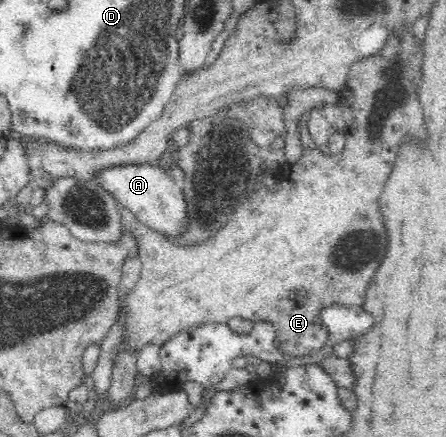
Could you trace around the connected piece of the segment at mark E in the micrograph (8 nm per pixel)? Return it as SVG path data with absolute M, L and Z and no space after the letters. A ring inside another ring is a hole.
M405 28L405 29L404 29L404 30L397 30L397 31L396 31L396 32L395 32L395 33L394 33L394 34L391 34L391 35L390 35L390 38L389 38L389 39L388 39L388 40L387 40L387 41L386 41L386 44L385 44L385 45L384 45L384 46L383 46L383 49L380 49L380 50L379 50L379 51L378 51L378 52L377 52L377 53L376 53L376 54L375 54L375 55L371 55L371 56L367 56L367 57L364 57L364 58L363 58L363 59L357 59L357 61L355 61L355 63L353 63L353 64L352 64L352 65L351 65L351 66L350 66L350 69L349 69L349 73L348 73L348 75L347 75L347 76L346 76L346 78L347 78L347 81L346 81L346 85L345 85L345 90L344 90L344 91L343 91L343 95L344 95L344 96L346 96L346 97L345 97L345 99L343 99L343 100L342 100L342 102L341 102L341 103L338 103L338 104L337 104L337 105L338 105L338 106L339 106L339 107L340 107L340 108L342 108L342 115L343 115L343 116L344 116L344 117L345 117L345 121L346 121L346 127L345 127L345 129L344 129L344 131L343 131L343 133L344 133L344 135L345 135L345 136L346 136L346 144L345 144L345 145L344 145L344 148L343 148L343 149L342 149L342 152L341 152L341 153L340 153L340 154L328 154L328 153L327 153L327 152L325 152L325 151L323 151L323 150L321 150L321 149L319 149L319 147L316 147L316 148L314 148L314 149L311 149L311 148L305 148L305 147L302 147L302 156L301 156L301 157L300 157L300 158L299 158L299 159L298 159L298 160L297 160L297 161L296 161L296 162L295 162L295 163L290 163L290 165L291 165L291 167L283 167L283 175L279 175L279 179L278 179L278 187L277 187L277 188L276 188L276 189L275 189L275 191L273 191L273 190L269 190L269 189L268 189L268 188L267 188L267 186L265 186L265 184L263 184L263 183L261 183L261 184L259 184L259 185L257 185L257 187L256 187L256 189L255 189L255 190L253 190L253 193L250 193L250 194L249 194L249 195L248 195L248 198L247 198L247 199L246 199L246 200L244 200L244 201L243 201L243 202L241 202L241 203L240 203L240 204L239 204L239 207L236 207L236 208L235 208L235 211L234 211L234 212L233 212L233 213L232 213L232 214L231 214L231 215L230 215L230 218L229 218L229 221L228 221L228 222L227 222L227 223L226 223L226 226L225 226L225 227L222 227L222 228L221 228L221 229L220 229L220 230L219 230L219 231L218 231L218 232L217 232L217 233L216 233L216 234L215 234L215 235L214 235L214 236L213 236L213 237L212 237L212 238L211 238L211 239L209 239L209 240L207 240L207 241L205 241L205 242L199 242L199 243L196 243L196 244L195 244L195 245L190 245L190 246L181 246L181 245L177 245L177 244L175 244L175 243L173 243L173 241L172 241L172 240L168 240L168 239L167 239L167 238L166 238L166 236L163 236L163 235L162 235L162 234L160 234L160 233L157 233L157 232L156 232L156 231L153 231L153 230L152 230L152 229L151 229L151 228L150 228L150 227L147 227L147 226L146 226L146 225L143 225L143 223L141 223L141 222L140 222L140 221L139 221L139 220L138 220L138 219L137 219L137 218L136 218L136 217L135 217L135 214L133 214L133 213L131 213L131 210L128 210L128 209L127 209L127 208L126 208L126 207L125 207L125 206L123 206L123 205L121 205L121 204L119 204L119 203L118 203L118 204L117 204L117 209L118 209L118 210L119 210L119 213L120 213L120 214L121 214L121 217L120 217L120 218L121 218L121 221L122 221L122 228L123 228L123 229L124 229L124 231L128 231L128 232L129 232L129 233L132 233L132 236L133 236L133 237L134 237L134 238L135 238L135 241L136 241L136 242L137 242L137 245L138 245L138 258L139 258L139 259L140 259L140 260L141 260L141 263L142 263L142 266L141 266L141 271L140 271L140 276L139 276L139 277L138 277L138 280L137 280L137 281L136 281L136 282L135 282L135 285L134 285L134 286L133 286L133 291L131 291L131 293L129 293L129 295L127 295L127 297L125 297L125 299L123 299L123 301L120 301L120 310L123 310L123 311L124 311L124 312L127 312L127 319L125 319L125 327L123 327L123 339L121 339L121 343L119 343L119 344L117 344L117 345L116 345L116 351L115 351L115 353L114 353L114 359L115 359L115 355L117 355L117 352L119 352L119 351L121 351L121 349L124 349L124 351L129 351L129 349L132 349L132 351L137 351L137 352L139 352L139 351L140 351L140 349L143 349L143 347L145 347L145 345L149 345L149 344L155 344L155 345L158 345L158 346L159 346L159 347L161 347L161 345L165 345L165 344L167 344L167 343L168 343L168 342L169 342L169 341L170 341L170 340L171 340L171 339L172 339L172 338L173 338L173 337L174 337L174 336L175 336L175 335L176 335L176 334L179 334L179 333L180 333L180 332L183 332L183 331L184 331L184 330L189 330L189 329L190 329L190 328L197 328L197 327L198 327L198 326L199 326L199 327L201 327L201 326L203 326L203 325L206 325L206 324L213 324L213 325L217 325L217 324L228 324L228 322L229 322L229 321L230 321L230 320L231 320L231 319L234 319L234 318L242 318L242 319L249 319L249 320L250 320L250 321L253 321L253 322L267 322L267 323L269 323L269 326L270 326L270 328L272 328L272 329L275 329L275 331L276 331L276 337L275 337L275 344L274 344L274 345L275 345L275 346L276 346L276 347L277 347L277 349L278 349L278 350L279 350L279 351L281 351L281 354L283 354L283 355L284 355L284 356L290 356L290 357L291 357L291 358L302 358L302 357L304 357L304 356L311 356L311 355L312 355L312 354L315 354L315 353L318 353L318 352L317 352L317 351L319 351L319 350L321 350L321 347L323 347L323 345L325 345L325 344L327 344L327 343L328 343L328 332L327 332L327 329L326 329L326 328L325 328L325 327L324 327L324 324L323 324L323 321L322 321L322 320L321 320L321 317L320 317L320 314L321 314L321 313L322 313L322 311L323 311L323 310L325 310L325 309L326 309L326 308L329 308L329 307L332 307L332 306L333 306L333 305L337 305L337 306L344 306L344 307L347 307L347 308L357 308L357 309L359 309L359 308L362 308L362 307L363 307L363 303L364 303L364 300L365 300L365 299L366 299L366 294L367 294L367 288L368 288L368 287L367 287L367 281L369 281L369 283L371 283L371 279L373 279L373 275L375 275L375 271L377 271L377 269L379 269L379 265L381 265L381 261L383 261L383 257L385 257L385 255L387 255L387 229L385 229L385 223L383 223L383 215L381 215L381 213L379 213L379 203L377 203L377 199L379 199L379 195L381 195L381 193L383 193L383 187L385 187L385 183L387 183L387 179L389 179L389 175L391 175L391 171L393 171L393 165L395 165L395 159L397 159L397 153L399 153L399 147L401 147L401 145L403 145L403 141L405 141L405 139L407 139L407 137L409 137L409 135L411 135L411 137L415 137L415 139L417 139L417 141L419 141L419 143L425 143L425 141L427 141L427 127L425 127L425 123L423 123L423 109L421 109L421 105L419 105L419 99L417 99L417 87L419 87L419 83L421 83L421 63L423 63L423 41L415 41L415 37L414 37L414 36L413 36L413 32L412 32L412 28Z

